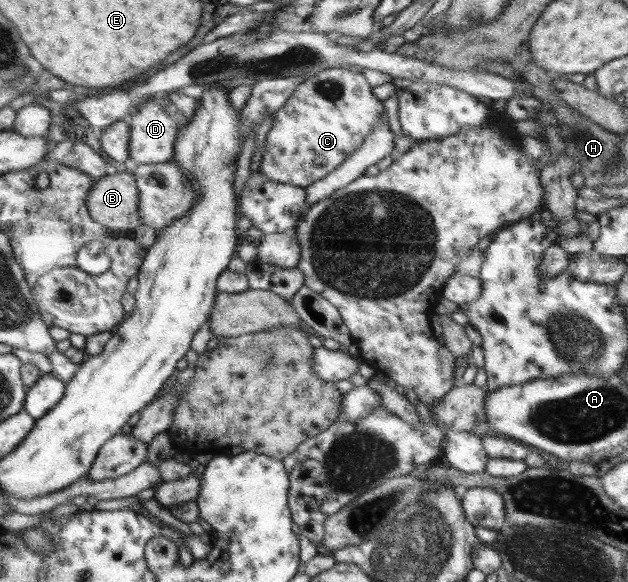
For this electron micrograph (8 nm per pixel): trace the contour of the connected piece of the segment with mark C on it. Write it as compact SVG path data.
M349 67L322 70L298 85L286 103L272 114L272 127L267 133L259 171L272 181L305 189L350 158L373 132L383 111L382 101L372 94L372 88L361 73L350 71Z

